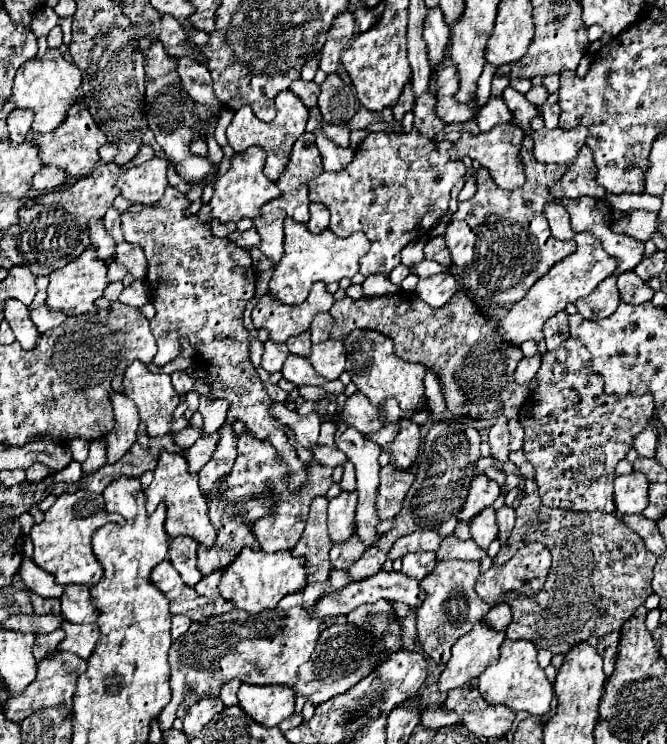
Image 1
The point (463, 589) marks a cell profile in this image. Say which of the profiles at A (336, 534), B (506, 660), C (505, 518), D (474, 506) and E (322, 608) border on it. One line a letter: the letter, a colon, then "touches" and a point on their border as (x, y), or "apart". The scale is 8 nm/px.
A: apart
B: apart
C: apart
D: apart
E: touches (424, 591)

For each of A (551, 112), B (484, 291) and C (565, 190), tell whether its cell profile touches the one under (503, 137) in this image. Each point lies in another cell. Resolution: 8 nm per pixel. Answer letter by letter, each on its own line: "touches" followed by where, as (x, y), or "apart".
A: apart
B: touches (521, 166)
C: apart

